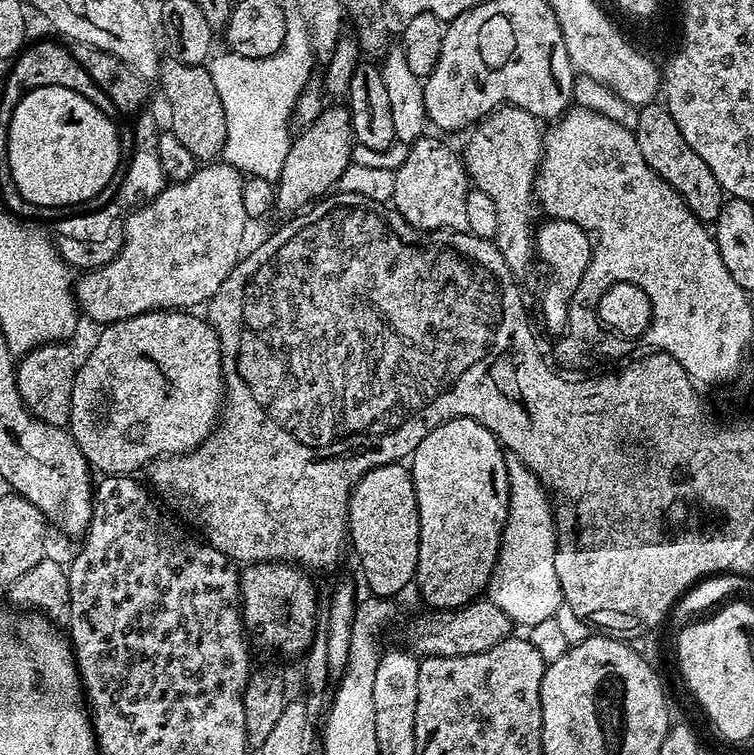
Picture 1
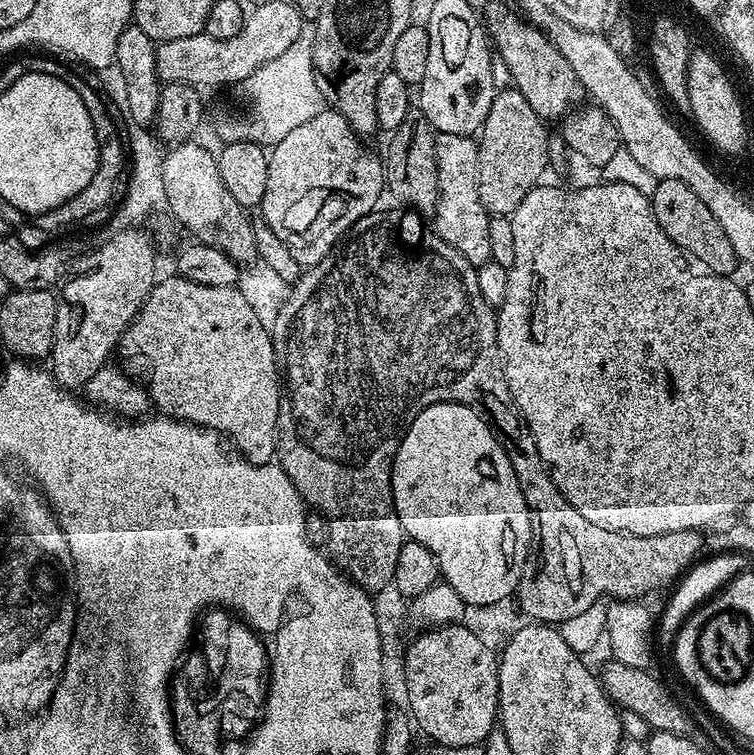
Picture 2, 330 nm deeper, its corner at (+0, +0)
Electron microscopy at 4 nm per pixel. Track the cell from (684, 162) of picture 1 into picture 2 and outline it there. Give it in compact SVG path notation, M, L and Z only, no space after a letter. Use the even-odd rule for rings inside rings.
M660 180L650 199L654 218L658 218L658 226L662 226L662 230L675 242L681 252L691 257L695 263L697 260L698 263L705 264L700 266L713 276L731 277L733 275L732 271L738 268L734 246L730 246L722 226L718 226L718 218L710 214L706 202L702 202L702 198L698 198L698 194L694 194L694 190L686 186L686 182Z

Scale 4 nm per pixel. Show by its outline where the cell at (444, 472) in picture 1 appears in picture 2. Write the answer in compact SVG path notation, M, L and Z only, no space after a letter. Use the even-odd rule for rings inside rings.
M435 404L429 408L423 408L414 418L414 422L406 430L402 442L396 451L396 457L392 463L392 497L398 518L404 527L405 537L430 550L430 554L436 560L440 568L443 583L449 584L458 594L458 598L464 600L465 605L486 607L488 604L503 605L507 596L517 591L520 579L524 577L524 569L530 559L530 545L534 540L532 530L532 516L528 513L526 498L522 498L522 490L518 478L514 474L514 466L510 466L510 458L503 446L496 441L496 433L489 428L483 415L474 408L467 408L464 404Z

